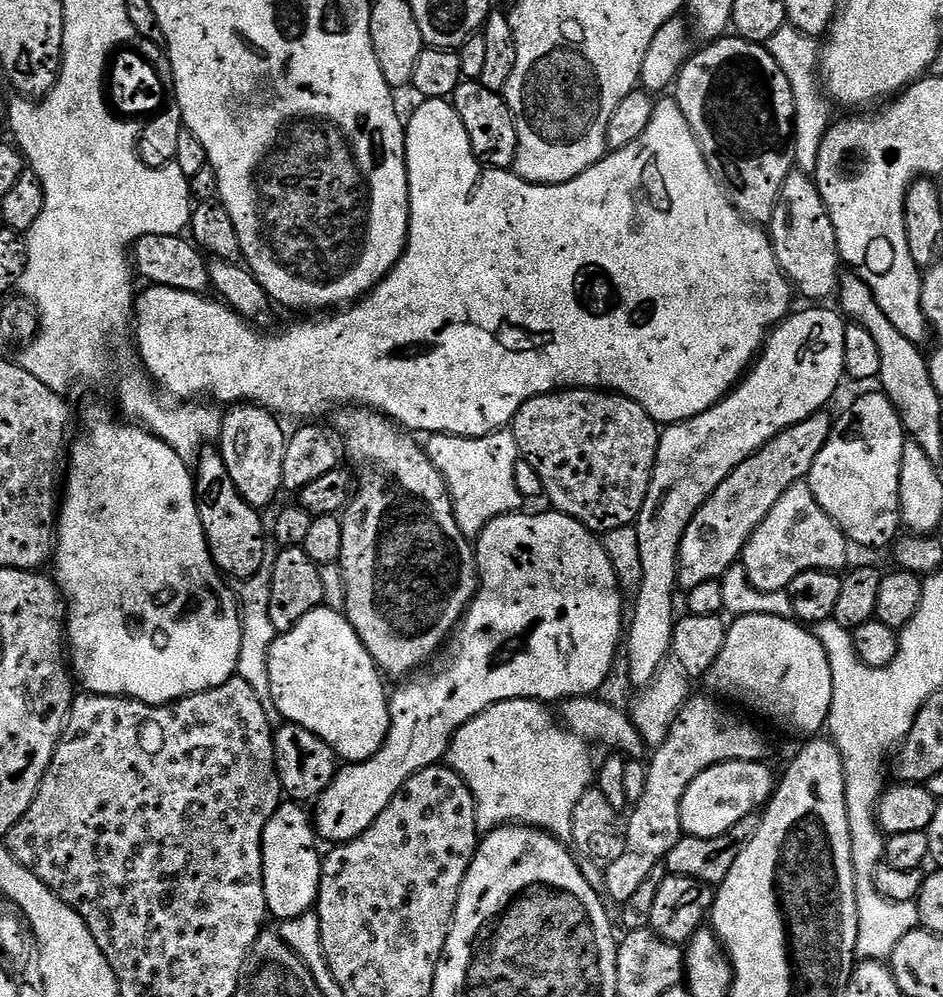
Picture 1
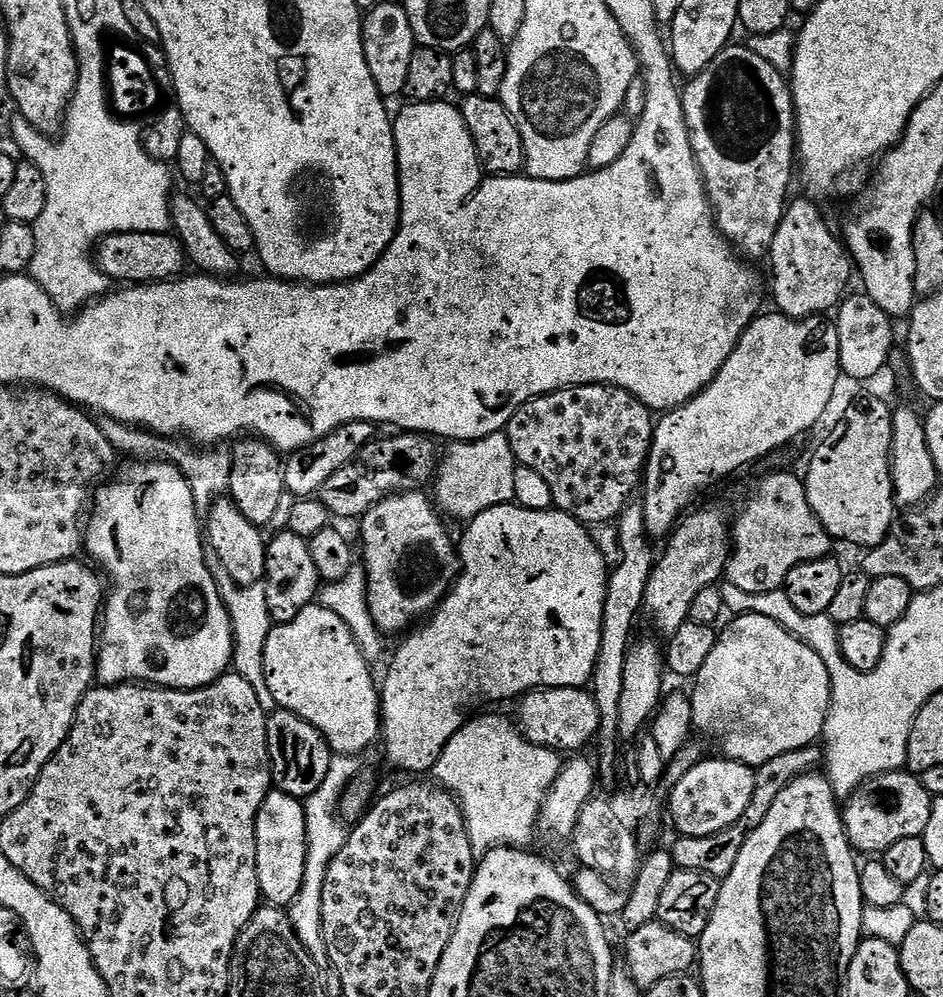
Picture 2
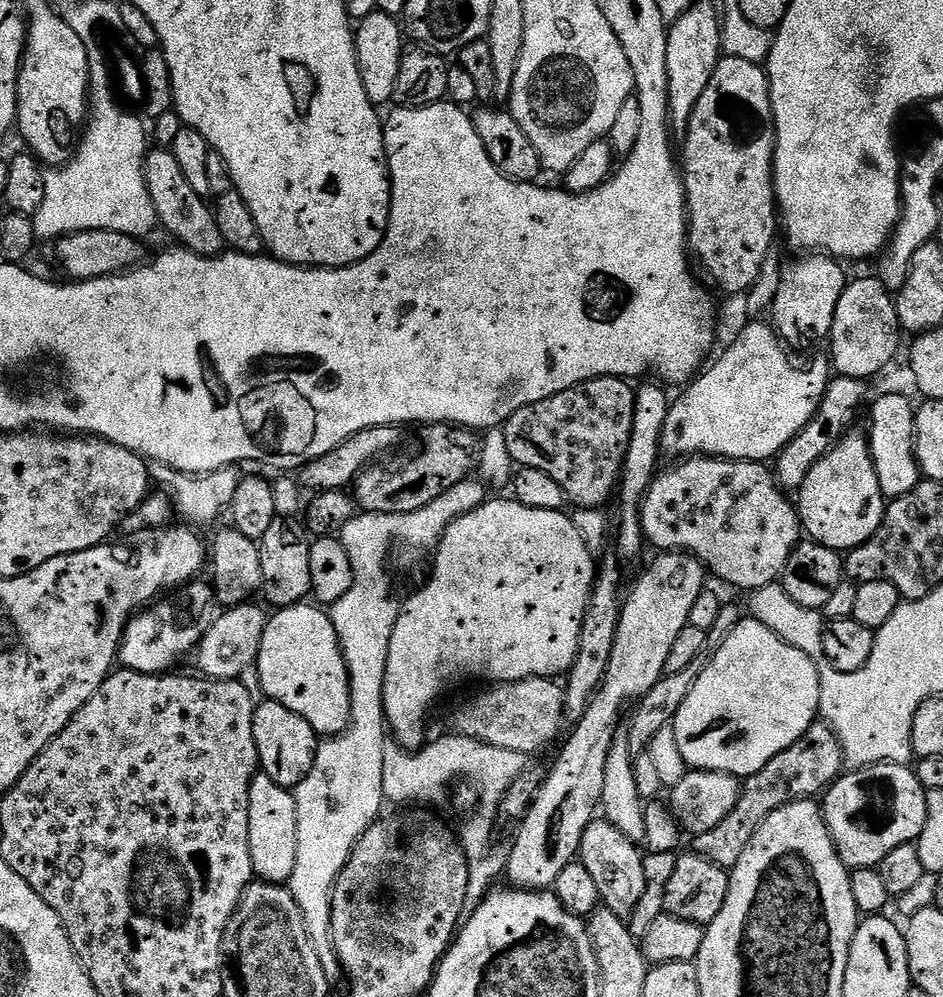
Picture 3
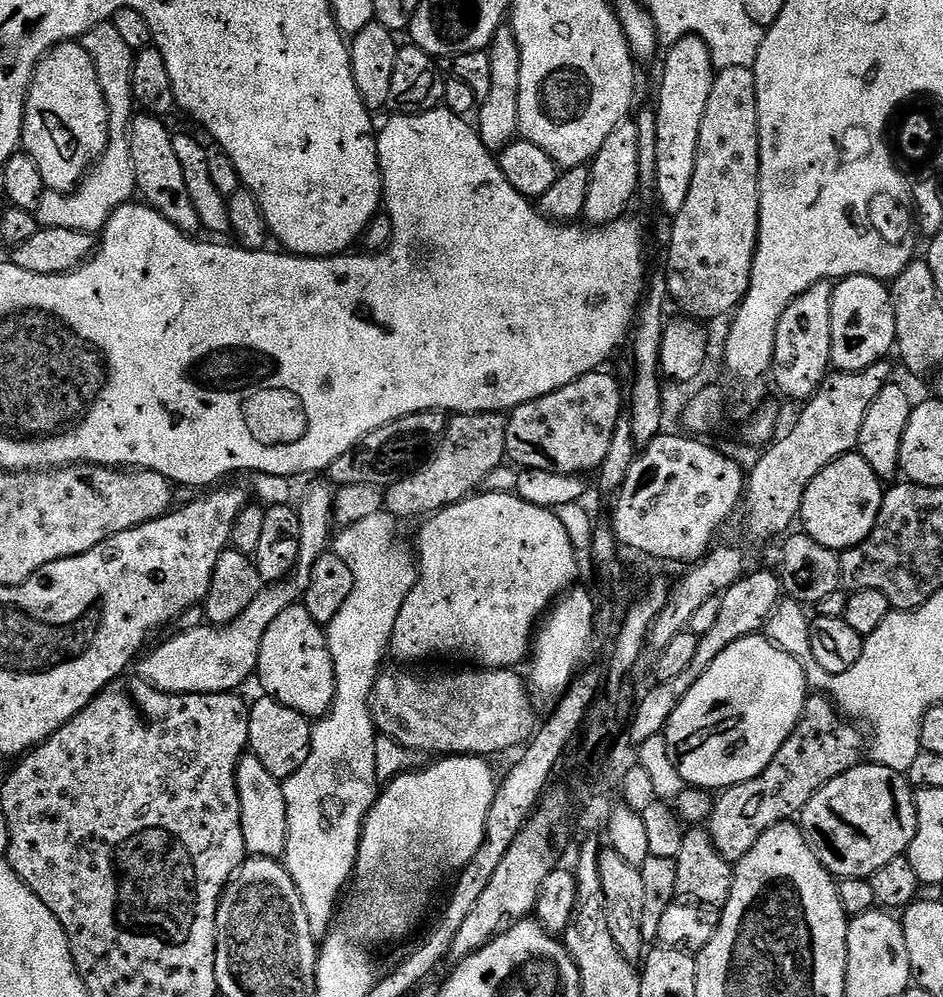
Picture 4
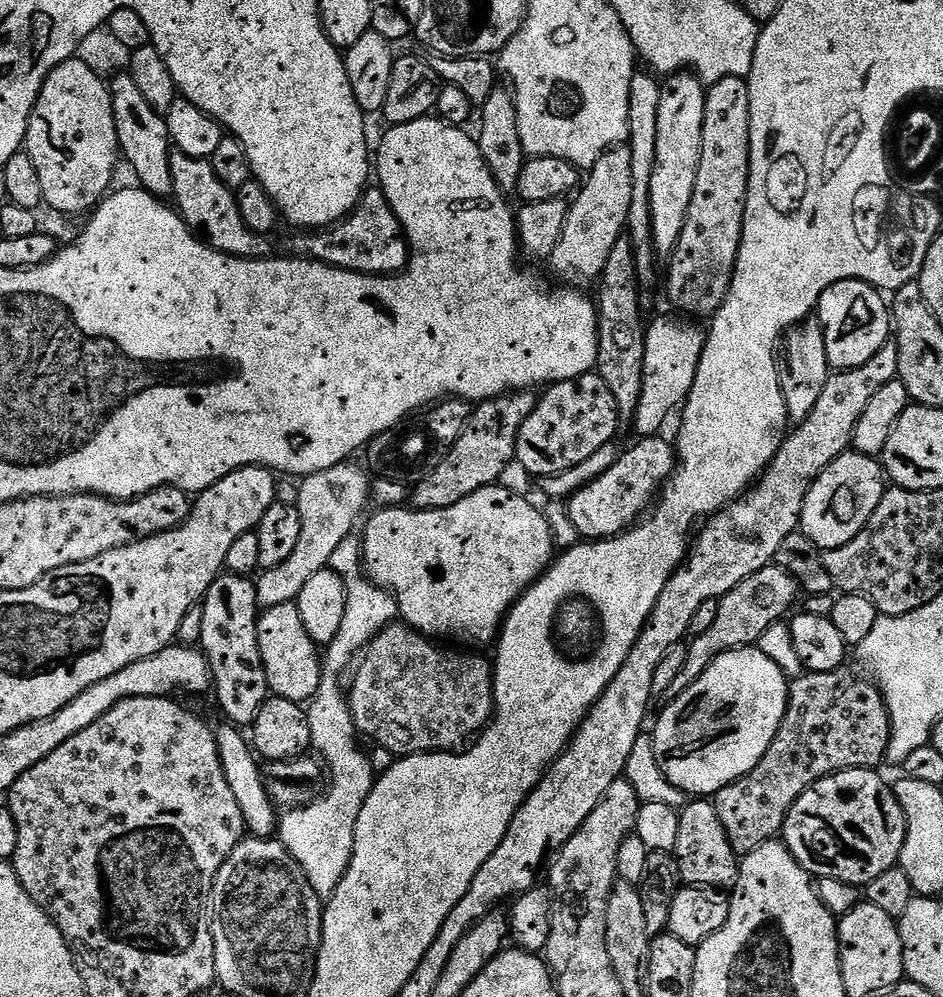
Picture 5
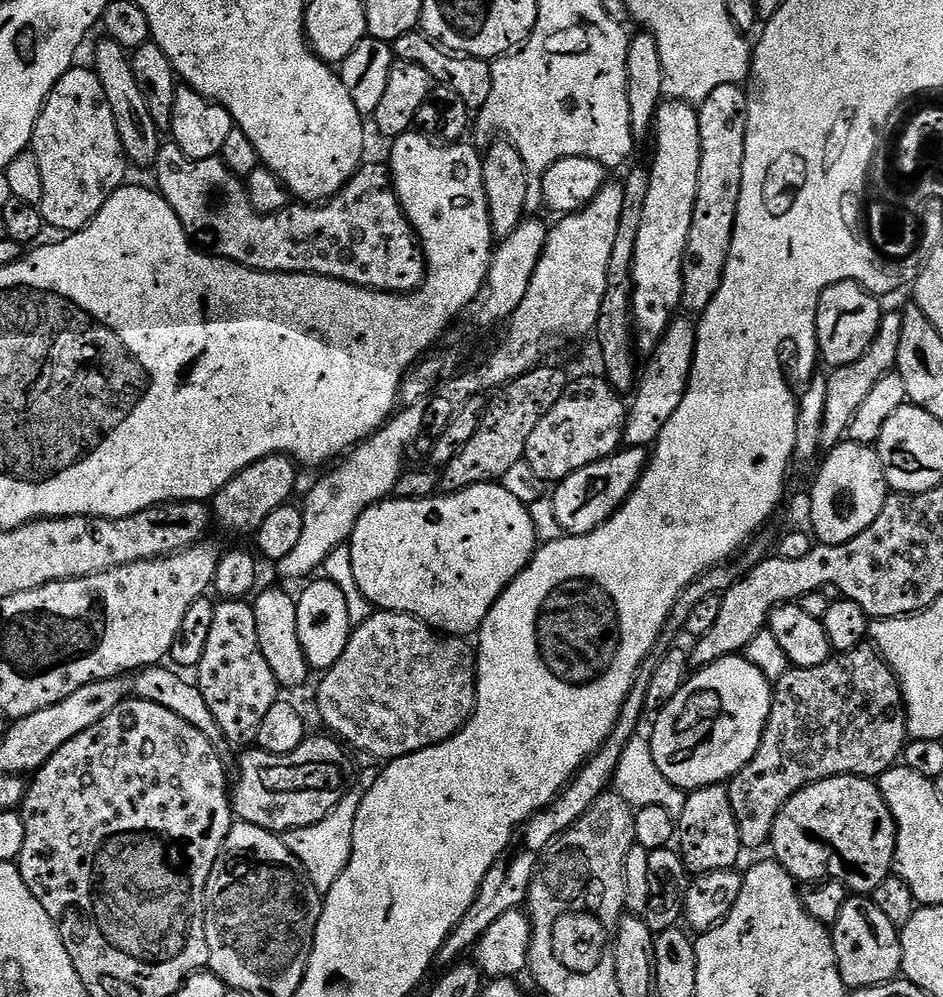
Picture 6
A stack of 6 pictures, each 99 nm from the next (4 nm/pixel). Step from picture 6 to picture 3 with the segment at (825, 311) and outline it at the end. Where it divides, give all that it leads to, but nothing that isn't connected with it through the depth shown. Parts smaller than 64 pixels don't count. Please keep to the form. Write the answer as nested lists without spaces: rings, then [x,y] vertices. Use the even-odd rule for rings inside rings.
[[[875,275],[853,279],[842,290],[838,310],[834,310],[831,367],[841,376],[867,381],[868,376],[878,375],[895,358],[900,348],[900,336],[902,329],[893,293]]]

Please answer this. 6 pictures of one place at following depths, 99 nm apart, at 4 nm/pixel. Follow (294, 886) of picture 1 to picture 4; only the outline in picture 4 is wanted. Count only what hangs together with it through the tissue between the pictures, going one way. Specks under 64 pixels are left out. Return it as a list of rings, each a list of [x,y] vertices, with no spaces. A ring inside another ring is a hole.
[[[246,754],[241,758],[236,771],[236,785],[242,814],[245,853],[252,858],[283,857],[288,841],[288,807],[283,783],[276,780],[274,774],[270,774],[270,770],[266,770],[266,766],[262,766],[256,756]]]

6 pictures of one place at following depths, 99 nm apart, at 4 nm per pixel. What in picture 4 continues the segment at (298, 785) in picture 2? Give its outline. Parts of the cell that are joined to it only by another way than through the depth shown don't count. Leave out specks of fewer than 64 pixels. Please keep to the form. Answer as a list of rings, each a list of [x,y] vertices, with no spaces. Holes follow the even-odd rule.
[[[261,695],[259,699],[253,699],[248,709],[248,746],[251,755],[256,756],[276,780],[283,782],[306,766],[312,745],[312,724],[309,717],[290,710],[290,706],[282,706],[282,702],[272,696]]]

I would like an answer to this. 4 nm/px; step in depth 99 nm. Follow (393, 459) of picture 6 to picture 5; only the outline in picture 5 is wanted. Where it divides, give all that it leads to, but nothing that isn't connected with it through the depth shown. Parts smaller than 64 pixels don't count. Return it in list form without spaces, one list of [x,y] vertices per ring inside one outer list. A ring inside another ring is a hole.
[[[356,462],[330,466],[330,470],[310,474],[299,481],[300,489],[295,506],[298,514],[302,514],[302,535],[298,537],[290,558],[286,558],[282,566],[266,568],[259,573],[256,589],[261,609],[295,602],[302,594],[302,586],[306,586],[306,582],[310,582],[310,577],[318,574],[318,570],[329,567],[334,558],[334,550],[338,550],[347,536],[353,535],[352,527],[355,526],[356,519],[365,515],[364,507],[369,507],[370,504],[370,476],[363,467],[360,469],[352,463]]]

